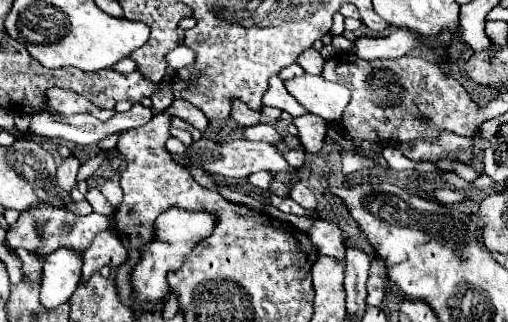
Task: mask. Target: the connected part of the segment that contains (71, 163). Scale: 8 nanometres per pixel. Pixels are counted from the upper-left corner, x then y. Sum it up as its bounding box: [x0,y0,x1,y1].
[56,156,80,190]

